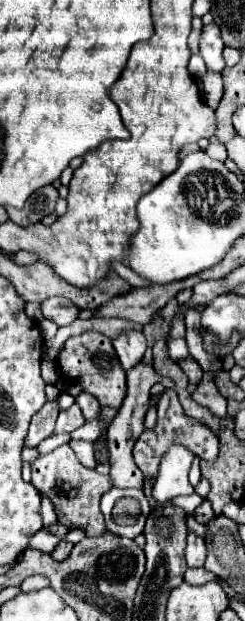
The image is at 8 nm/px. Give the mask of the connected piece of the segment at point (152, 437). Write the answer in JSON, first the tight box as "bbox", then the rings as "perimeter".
{"bbox":[133,389,219,477],"perimeter":[[[167,389],[157,405],[157,423],[153,429],[149,431],[143,431],[143,435],[137,439],[135,447],[133,447],[133,459],[135,459],[135,465],[141,469],[141,473],[147,477],[157,477],[157,471],[159,471],[159,463],[161,463],[161,457],[163,453],[171,447],[171,445],[183,445],[187,447],[195,457],[199,457],[201,461],[215,461],[217,455],[219,455],[219,437],[203,423],[191,419],[185,415],[179,399],[177,399],[177,393],[173,389]]]}

